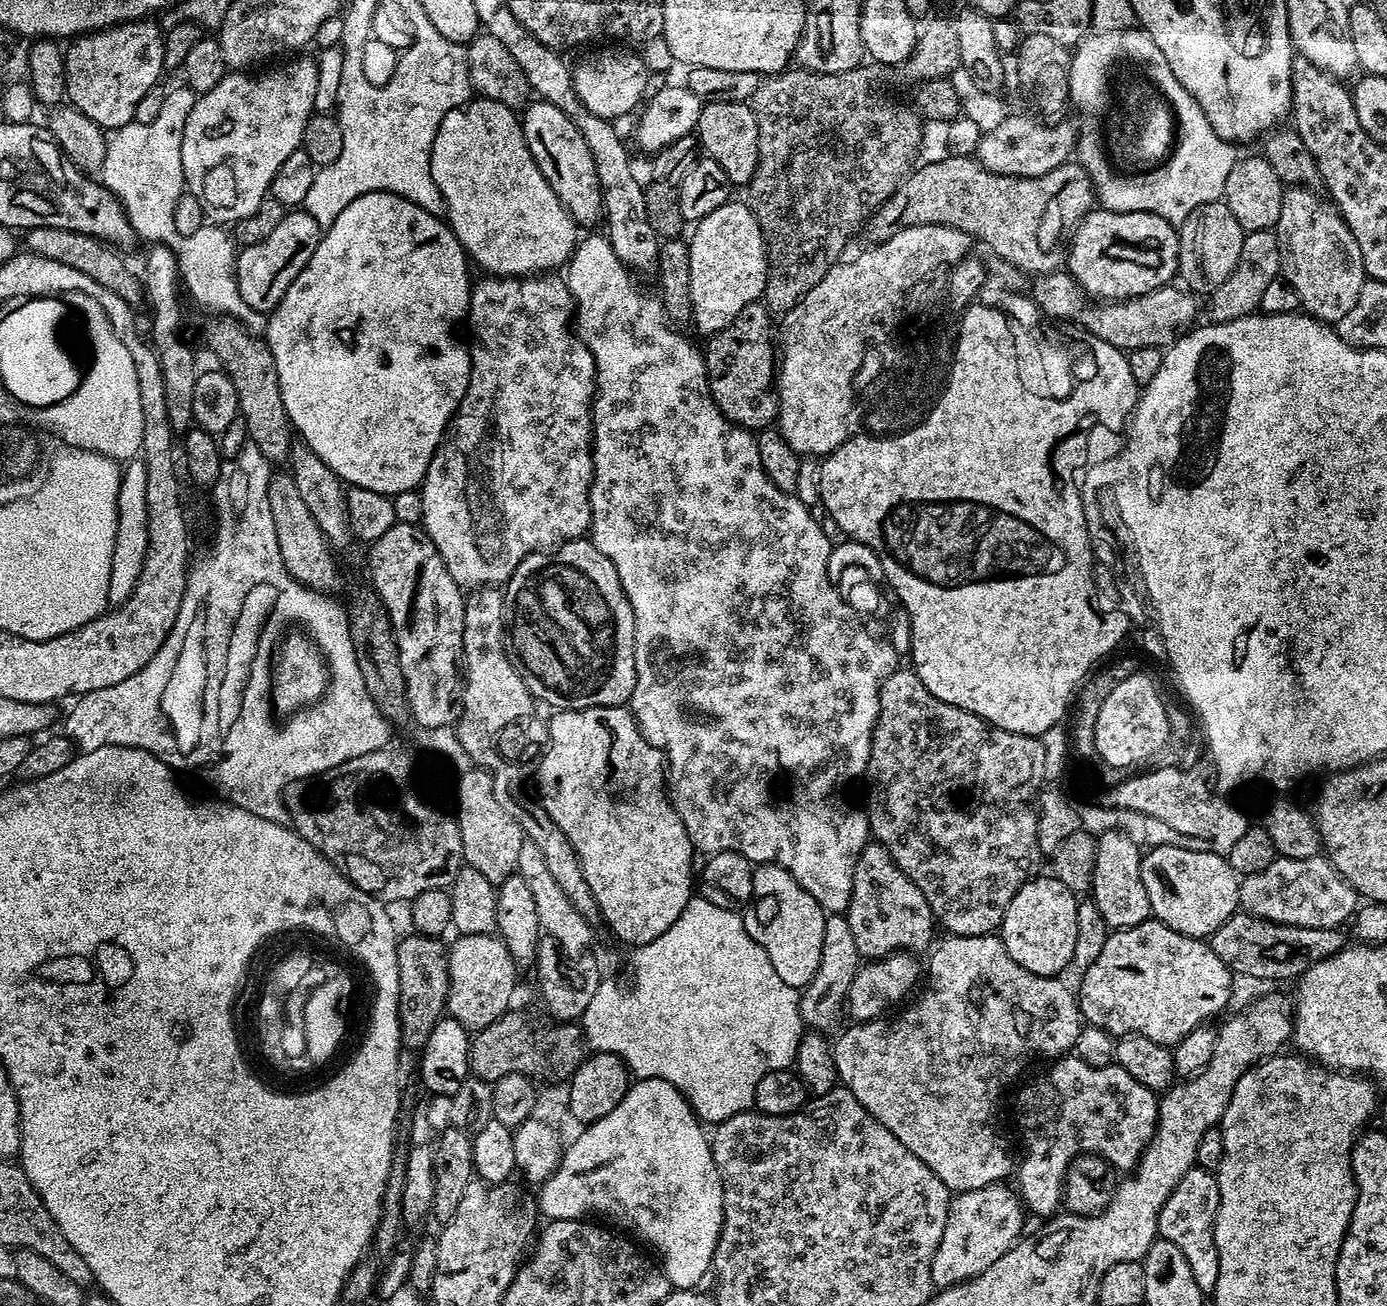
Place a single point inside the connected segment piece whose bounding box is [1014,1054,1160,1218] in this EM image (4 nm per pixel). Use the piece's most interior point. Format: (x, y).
(1075, 1108)

